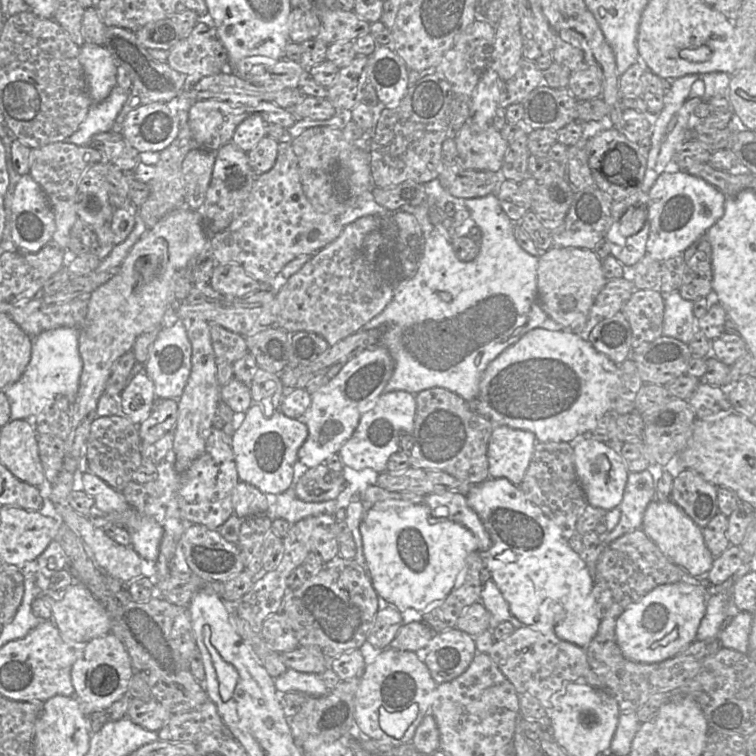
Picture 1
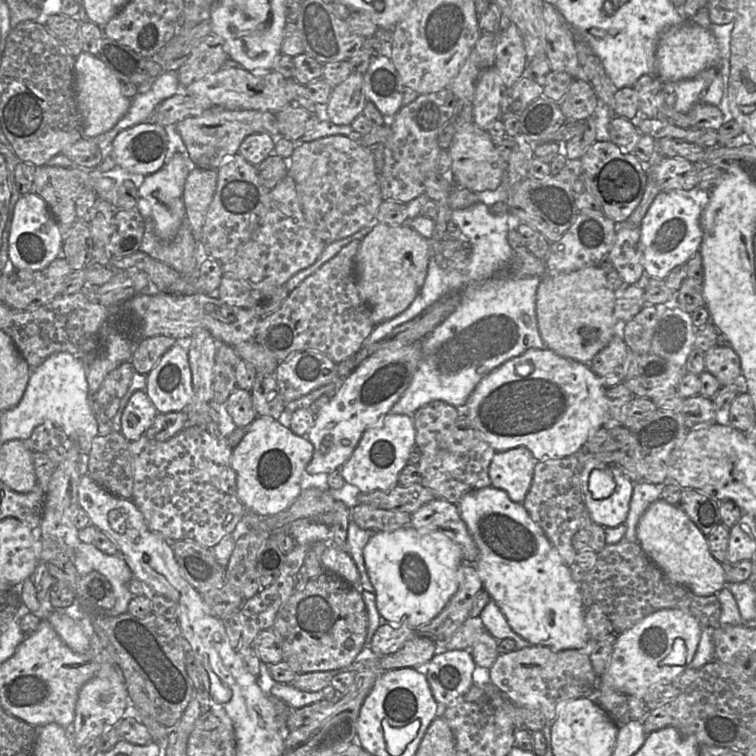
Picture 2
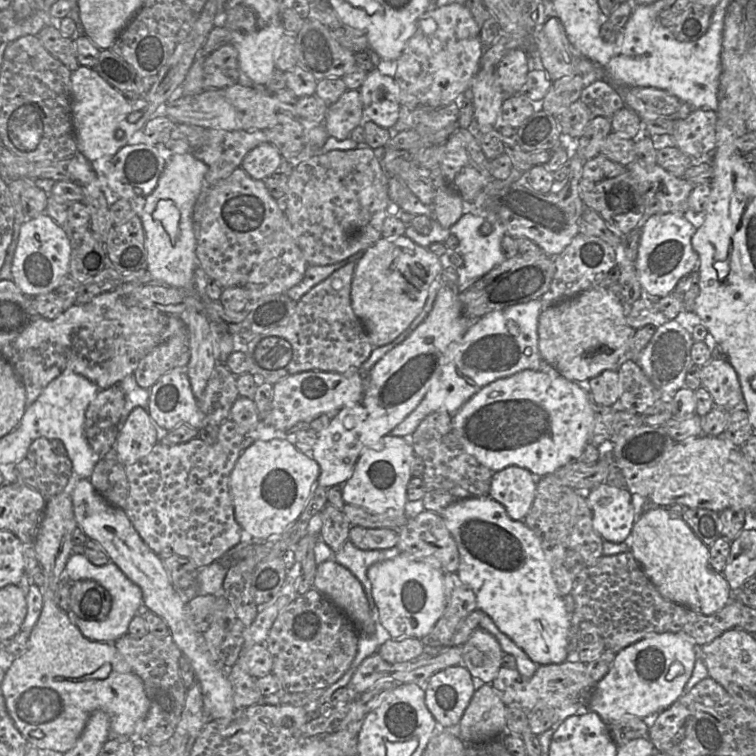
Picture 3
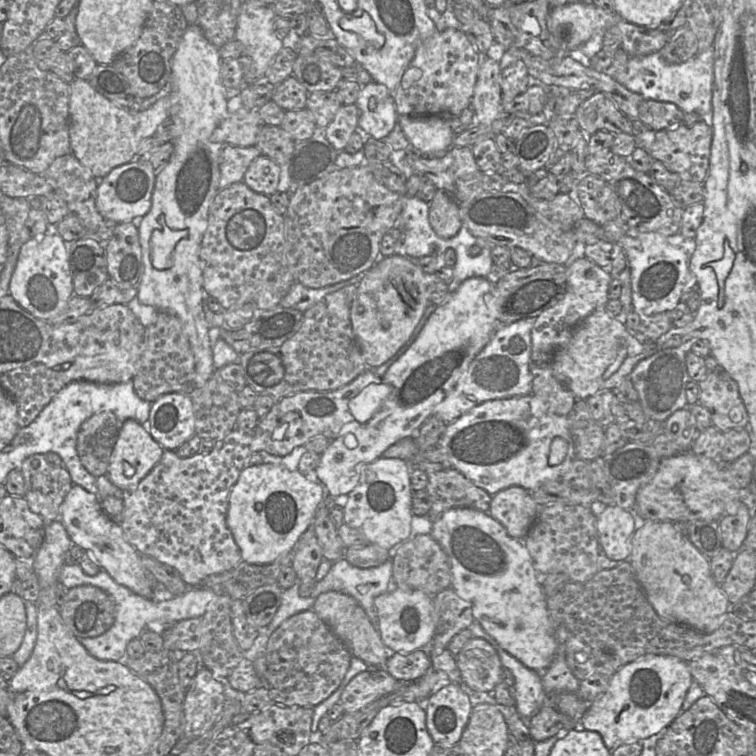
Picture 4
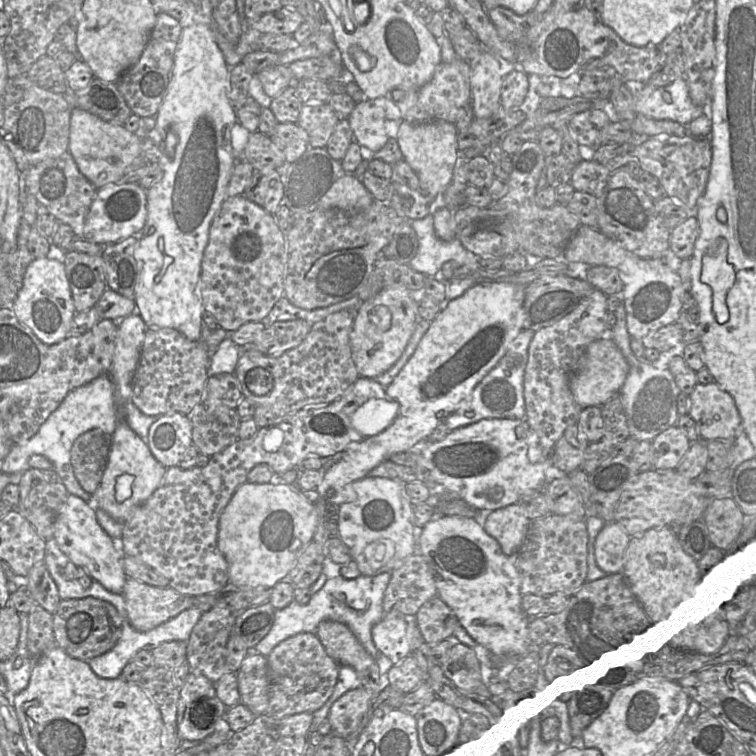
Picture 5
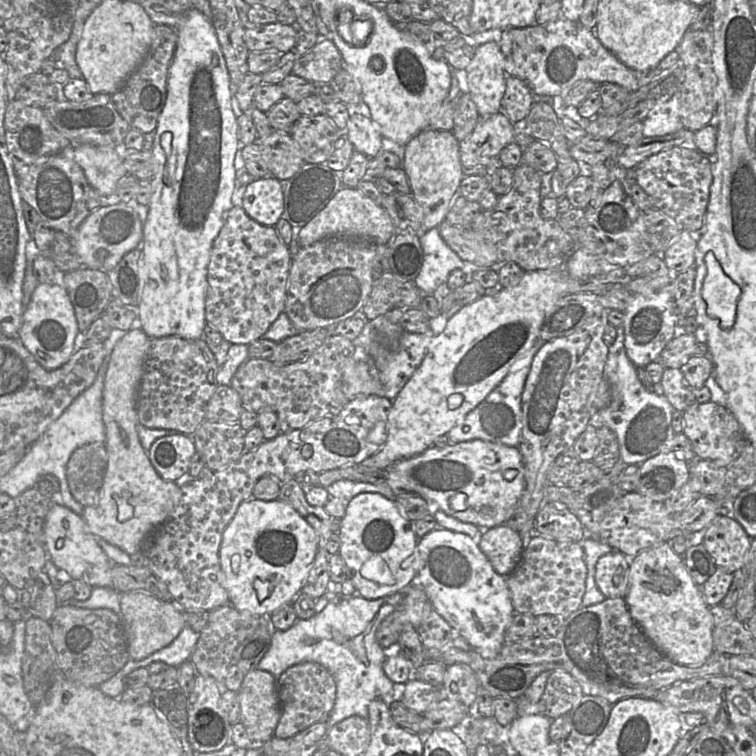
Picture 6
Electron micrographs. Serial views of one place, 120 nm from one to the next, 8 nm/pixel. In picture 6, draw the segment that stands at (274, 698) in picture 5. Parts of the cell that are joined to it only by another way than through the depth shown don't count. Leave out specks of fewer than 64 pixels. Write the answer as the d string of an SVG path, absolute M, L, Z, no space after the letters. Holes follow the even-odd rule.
M303 662L291 666L277 679L280 718L274 736L290 738L327 717L336 697L336 683L332 674L315 662Z

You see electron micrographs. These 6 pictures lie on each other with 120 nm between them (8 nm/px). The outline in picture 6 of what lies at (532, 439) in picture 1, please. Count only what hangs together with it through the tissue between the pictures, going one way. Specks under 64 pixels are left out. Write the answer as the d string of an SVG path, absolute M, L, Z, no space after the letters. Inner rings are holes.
M505 524L487 529L478 545L493 569L504 577L515 570L524 551L523 537Z

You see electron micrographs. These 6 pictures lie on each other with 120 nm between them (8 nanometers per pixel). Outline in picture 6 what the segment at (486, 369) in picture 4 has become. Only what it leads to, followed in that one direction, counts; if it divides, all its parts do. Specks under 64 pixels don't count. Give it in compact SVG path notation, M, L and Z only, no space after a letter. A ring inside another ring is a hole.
M516 366L488 396L467 414L463 424L454 426L448 432L448 442L457 444L463 441L484 440L506 446L519 447L521 436L521 398L527 375L516 377L521 366Z

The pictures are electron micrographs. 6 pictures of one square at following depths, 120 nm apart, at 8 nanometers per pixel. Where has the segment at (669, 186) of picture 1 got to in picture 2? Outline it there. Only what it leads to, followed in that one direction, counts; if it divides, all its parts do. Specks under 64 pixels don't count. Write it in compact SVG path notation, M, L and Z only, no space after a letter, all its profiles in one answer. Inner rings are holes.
M660 191L654 198L641 224L641 250L644 273L649 278L665 280L670 271L700 251L703 231L700 217L703 208L687 192Z

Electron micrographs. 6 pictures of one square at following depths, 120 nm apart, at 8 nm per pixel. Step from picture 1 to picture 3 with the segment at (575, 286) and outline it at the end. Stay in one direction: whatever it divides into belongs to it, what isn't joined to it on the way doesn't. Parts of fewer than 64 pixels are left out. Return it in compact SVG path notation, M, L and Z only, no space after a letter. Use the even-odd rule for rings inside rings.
M607 287L593 288L581 293L573 299L553 305L543 310L538 319L538 345L543 360L564 378L580 384L588 383L590 379L598 376L605 370L618 370L625 359L631 358L629 351L634 333L635 330L627 323L623 304L608 290Z

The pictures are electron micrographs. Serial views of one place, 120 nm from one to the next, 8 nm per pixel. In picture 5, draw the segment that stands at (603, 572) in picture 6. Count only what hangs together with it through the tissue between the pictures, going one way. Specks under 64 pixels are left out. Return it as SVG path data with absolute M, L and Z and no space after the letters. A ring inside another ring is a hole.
M616 522L604 525L595 542L598 567L606 574L622 573L631 536Z

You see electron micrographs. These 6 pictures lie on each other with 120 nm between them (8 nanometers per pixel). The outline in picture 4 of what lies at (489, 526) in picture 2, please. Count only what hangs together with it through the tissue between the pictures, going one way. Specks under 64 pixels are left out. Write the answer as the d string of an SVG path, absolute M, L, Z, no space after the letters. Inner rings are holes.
M453 508L443 512L440 519L432 525L430 534L446 553L451 568L451 587L461 599L471 604L474 620L482 626L484 631L490 635L502 649L520 661L528 669L536 672L545 671L553 659L556 650L556 640L554 638L552 623L548 615L547 598L544 595L542 586L540 584L540 577L534 569L531 556L525 546L524 540L518 540L510 537L503 525L491 517L489 513L472 508Z

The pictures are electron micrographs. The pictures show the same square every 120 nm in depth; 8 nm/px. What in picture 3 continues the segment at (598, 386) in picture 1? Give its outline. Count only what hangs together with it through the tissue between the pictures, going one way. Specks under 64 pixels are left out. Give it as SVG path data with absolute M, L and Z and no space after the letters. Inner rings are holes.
M527 369L512 376L495 380L484 386L453 415L452 430L463 449L493 473L509 466L519 466L529 470L535 477L541 477L554 473L573 461L580 460L581 454L586 444L589 442L593 423L594 411L589 394L589 383L580 384L578 382L570 381L561 376L555 369L546 372Z

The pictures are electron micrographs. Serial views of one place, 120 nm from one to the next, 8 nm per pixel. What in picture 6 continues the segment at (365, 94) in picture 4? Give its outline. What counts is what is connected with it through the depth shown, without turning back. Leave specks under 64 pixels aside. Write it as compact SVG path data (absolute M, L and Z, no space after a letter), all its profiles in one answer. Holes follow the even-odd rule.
M360 111L352 112L345 129L354 151L364 154L368 159L382 151L383 135L370 116Z

